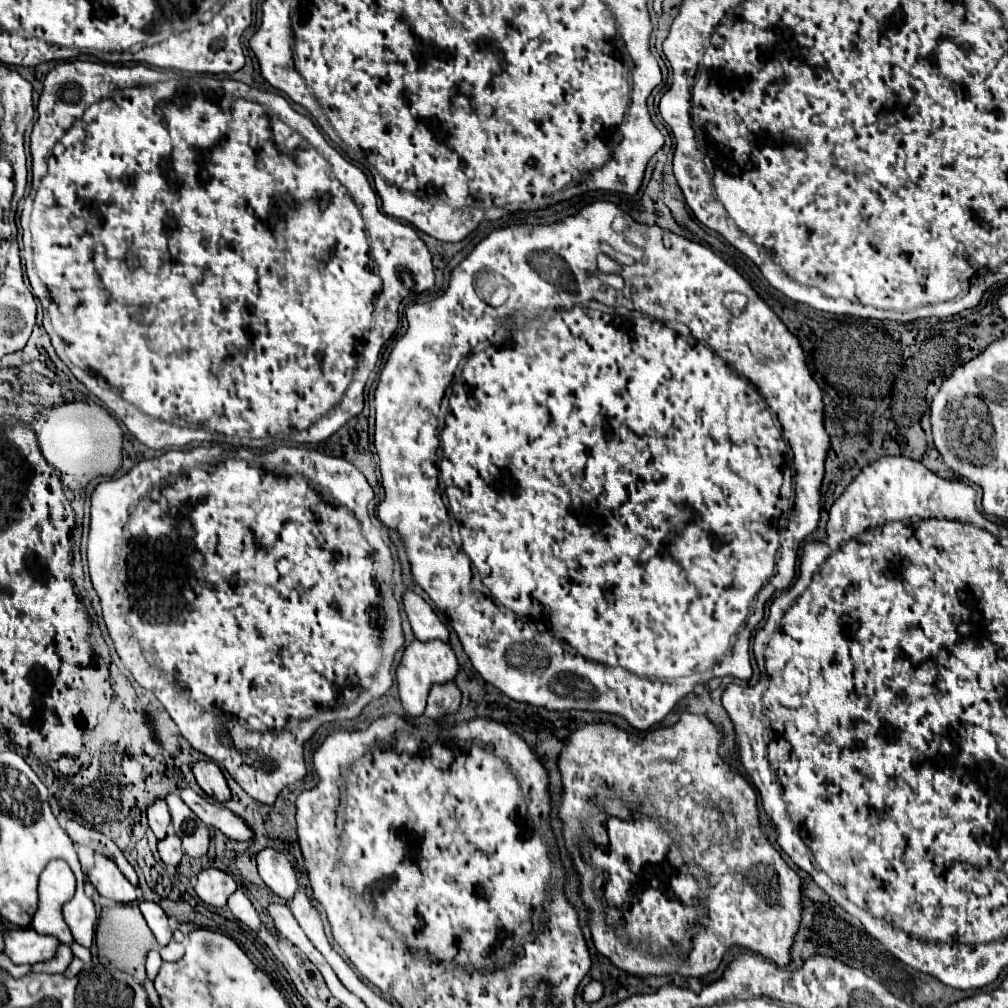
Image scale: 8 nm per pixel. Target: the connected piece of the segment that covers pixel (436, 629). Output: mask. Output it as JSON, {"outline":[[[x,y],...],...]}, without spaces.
{"outline":[[[406,591],[404,609],[406,609],[406,615],[410,619],[412,631],[414,631],[418,641],[426,643],[426,641],[440,639],[440,641],[448,643],[450,633],[448,633],[446,625],[436,617],[432,607],[420,595],[416,595],[414,591]]]}

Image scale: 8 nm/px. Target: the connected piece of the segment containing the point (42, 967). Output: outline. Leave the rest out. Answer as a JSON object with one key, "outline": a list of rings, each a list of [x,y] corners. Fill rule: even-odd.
{"outline":[[[60,943],[54,957],[50,961],[44,961],[44,963],[36,963],[32,965],[32,971],[44,971],[44,973],[64,973],[68,963],[72,961],[72,951],[68,945]]]}

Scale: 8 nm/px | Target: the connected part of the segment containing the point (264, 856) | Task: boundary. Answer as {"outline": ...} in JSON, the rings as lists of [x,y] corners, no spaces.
{"outline":[[[270,847],[262,849],[258,853],[258,871],[260,871],[262,881],[274,895],[286,901],[292,901],[298,889],[298,879],[296,879],[292,863],[282,853]]]}

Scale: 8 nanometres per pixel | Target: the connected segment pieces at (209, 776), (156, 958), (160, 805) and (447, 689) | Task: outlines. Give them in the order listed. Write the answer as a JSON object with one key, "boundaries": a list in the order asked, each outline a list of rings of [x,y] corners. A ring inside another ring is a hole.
{"boundaries":[[[[198,761],[198,763],[192,765],[192,771],[196,775],[198,785],[202,787],[202,791],[208,797],[212,797],[212,799],[216,799],[220,803],[230,801],[230,797],[232,797],[230,787],[228,787],[228,783],[226,783],[226,779],[224,779],[224,775],[222,775],[222,771],[220,771],[220,767],[216,763]]],[[[152,951],[150,955],[147,955],[146,971],[148,978],[152,982],[158,973],[158,967],[160,967],[160,963],[162,963],[162,961],[160,961],[160,955],[158,955],[156,951]]],[[[156,799],[154,805],[148,807],[148,821],[150,821],[150,829],[154,831],[156,839],[164,839],[168,835],[170,811],[164,799]]],[[[456,683],[446,685],[434,685],[428,695],[428,705],[424,715],[432,721],[442,719],[444,715],[454,715],[460,707],[460,689]]]]}

